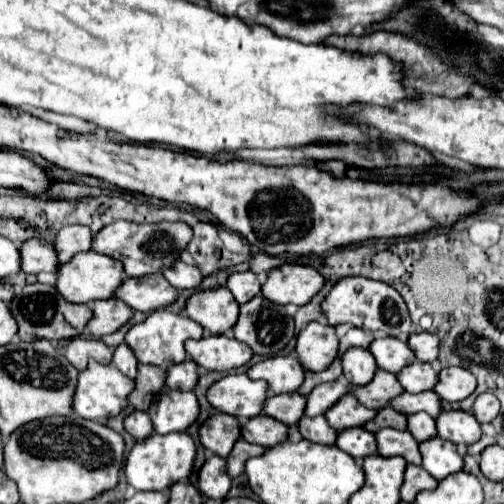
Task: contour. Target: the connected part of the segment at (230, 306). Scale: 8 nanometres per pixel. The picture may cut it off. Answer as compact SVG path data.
M228 288L200 290L186 304L188 316L198 322L206 334L224 334L238 320L238 302Z

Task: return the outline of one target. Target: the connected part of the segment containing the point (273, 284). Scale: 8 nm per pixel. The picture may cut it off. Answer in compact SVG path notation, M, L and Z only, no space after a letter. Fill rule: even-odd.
M284 264L270 270L262 296L276 304L308 304L324 286L324 276L312 266Z

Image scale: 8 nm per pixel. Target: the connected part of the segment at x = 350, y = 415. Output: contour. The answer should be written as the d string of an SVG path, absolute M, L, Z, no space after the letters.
M348 394L348 398L342 398L336 404L338 404L336 408L332 408L332 410L328 410L328 414L324 414L336 432L364 426L368 420L372 420L378 414L376 410L370 410L364 404L360 404L358 398L350 396L350 394Z

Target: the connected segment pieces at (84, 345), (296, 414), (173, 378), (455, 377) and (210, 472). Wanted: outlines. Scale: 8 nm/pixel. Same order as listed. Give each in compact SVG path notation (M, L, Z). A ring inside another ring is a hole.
M74 338L64 350L64 356L78 370L86 370L90 360L96 360L98 364L112 364L112 354L114 348L108 348L102 340L90 340L90 338Z
M298 392L276 394L276 396L268 398L268 402L264 406L264 414L292 426L292 424L298 424L298 420L304 416L304 408L306 408L306 396L302 396Z
M184 360L182 364L170 366L166 386L170 390L194 390L194 386L198 382L198 370L196 368L198 366L192 360Z
M444 368L440 370L440 382L434 392L446 402L458 402L468 398L476 390L476 376L466 368Z
M210 456L206 464L200 468L198 482L200 482L200 492L206 498L224 500L232 482L232 478L226 472L226 460L220 456Z

